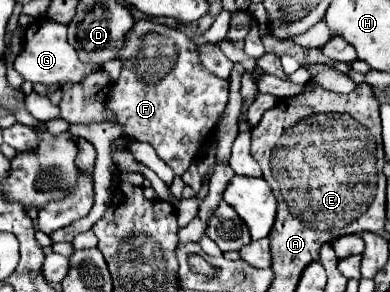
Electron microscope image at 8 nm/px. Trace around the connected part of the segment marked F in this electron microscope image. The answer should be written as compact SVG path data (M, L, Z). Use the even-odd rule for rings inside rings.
M138 20L128 30L126 44L118 50L116 60L122 62L122 72L106 96L106 106L114 114L114 122L124 128L122 136L150 144L156 154L176 172L176 176L182 176L194 158L204 150L228 102L228 82L208 72L198 54L198 46L184 32L152 20Z

